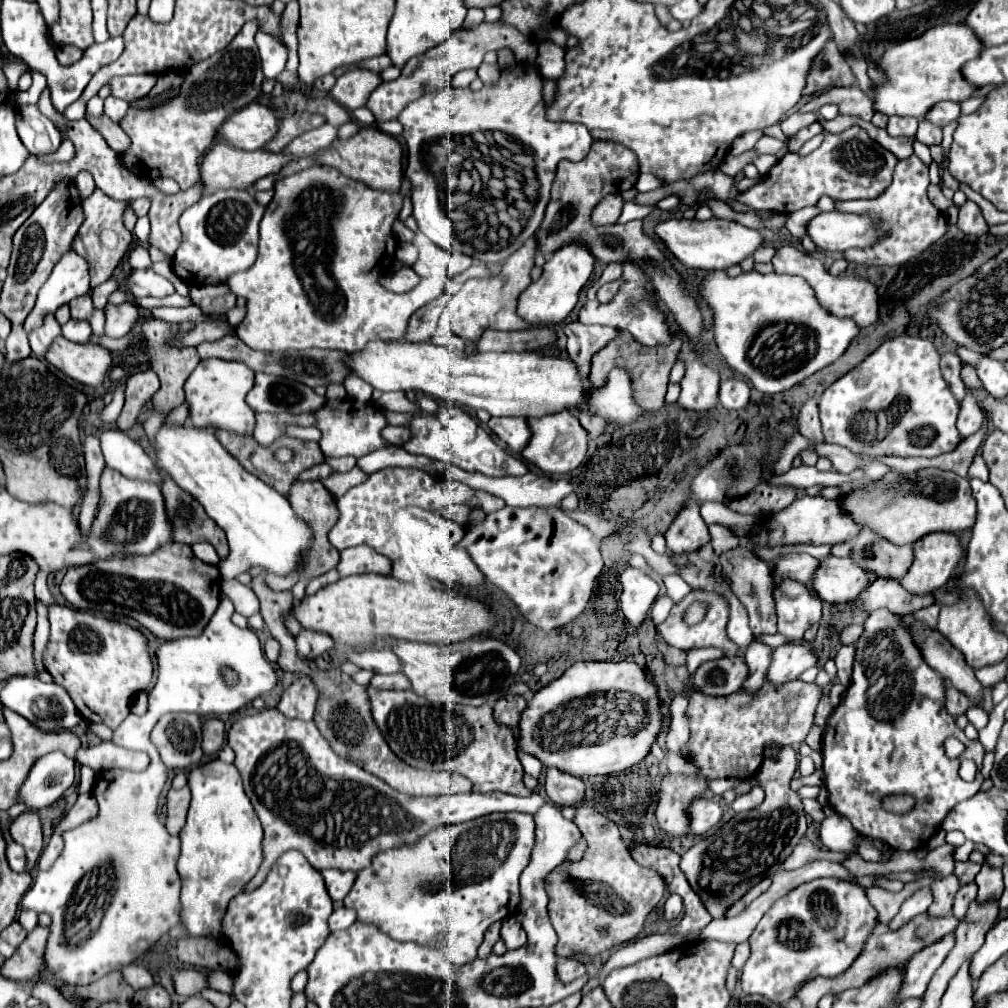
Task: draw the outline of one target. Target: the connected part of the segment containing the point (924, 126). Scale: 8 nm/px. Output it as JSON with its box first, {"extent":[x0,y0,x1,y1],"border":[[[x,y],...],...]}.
{"extent":[915,120,943,146],"border":[[[921,120],[915,138],[917,138],[921,144],[925,144],[925,146],[933,146],[933,144],[941,144],[943,134],[941,134],[941,128],[939,128],[939,126],[929,126],[929,122]]]}

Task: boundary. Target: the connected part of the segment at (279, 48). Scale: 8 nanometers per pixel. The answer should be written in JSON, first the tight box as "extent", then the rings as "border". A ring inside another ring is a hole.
{"extent":[255,32,287,78],"border":[[[263,32],[255,34],[255,44],[261,54],[261,68],[265,78],[277,78],[277,74],[281,74],[285,68],[287,48],[271,34],[263,34]]]}

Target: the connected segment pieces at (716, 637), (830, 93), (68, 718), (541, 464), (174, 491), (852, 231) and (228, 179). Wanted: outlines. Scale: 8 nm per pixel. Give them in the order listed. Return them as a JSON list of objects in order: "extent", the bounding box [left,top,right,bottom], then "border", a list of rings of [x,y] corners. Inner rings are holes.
[{"extent":[657,590,737,656],"border":[[[691,590],[687,594],[687,598],[679,606],[675,606],[671,610],[667,620],[661,626],[657,626],[657,632],[663,636],[663,640],[667,644],[671,644],[671,646],[675,646],[679,650],[685,650],[685,652],[695,650],[695,648],[703,648],[703,646],[717,646],[717,648],[723,648],[727,652],[725,656],[735,656],[737,654],[737,646],[731,640],[727,640],[727,632],[725,632],[727,616],[729,616],[729,608],[727,608],[727,602],[721,596],[709,594],[709,592],[701,592],[701,590]],[[693,602],[703,602],[707,606],[707,614],[699,624],[687,626],[685,620],[683,620],[683,614],[685,614],[685,608],[689,608]]]},{"extent":[801,86,873,120],"border":[[[857,86],[849,88],[829,88],[827,92],[815,96],[811,102],[807,102],[801,112],[813,112],[821,108],[823,104],[837,104],[843,116],[857,116],[861,120],[871,120],[873,118],[873,106],[869,102],[869,96],[859,90]]]},{"extent":[1,676,81,732],"border":[[[13,676],[13,678],[9,678],[1,690],[1,704],[5,708],[21,714],[23,718],[27,718],[33,726],[37,726],[41,730],[49,730],[49,732],[73,730],[81,720],[67,690],[55,682],[45,684],[37,676]]]},{"extent":[521,410,589,474],"border":[[[561,410],[557,414],[547,414],[541,418],[529,418],[527,422],[529,422],[531,438],[521,454],[527,462],[535,464],[545,474],[567,474],[585,460],[589,436],[585,428],[579,424],[577,414],[573,410]]]},{"extent":[161,478,229,560],"border":[[[171,478],[163,480],[161,492],[165,496],[167,516],[173,524],[173,540],[189,546],[209,542],[217,550],[217,556],[225,560],[229,554],[225,532],[205,514],[203,506],[191,494],[181,490]]]},{"extent":[805,212,881,252],"border":[[[843,212],[817,214],[805,224],[805,232],[815,242],[817,248],[827,250],[827,252],[845,252],[849,248],[865,248],[865,246],[871,246],[881,236],[881,232],[877,230],[877,222],[873,222],[869,216],[843,214]]]},{"extent":[199,142,291,194],"border":[[[217,142],[207,154],[205,160],[201,162],[199,170],[201,170],[201,178],[199,182],[205,186],[205,194],[213,194],[217,190],[229,190],[229,188],[237,188],[237,190],[245,190],[249,186],[253,186],[259,178],[269,176],[279,172],[287,162],[291,162],[289,156],[285,154],[269,154],[265,150],[255,150],[255,152],[245,152],[245,150],[237,150],[229,144]]]}]

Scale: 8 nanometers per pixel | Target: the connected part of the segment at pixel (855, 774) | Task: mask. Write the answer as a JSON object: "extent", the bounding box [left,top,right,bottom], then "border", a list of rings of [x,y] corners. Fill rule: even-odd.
{"extent":[823,608,985,850],"border":[[[885,608],[871,612],[869,618],[863,622],[863,634],[861,634],[859,640],[855,642],[855,660],[853,660],[851,684],[849,684],[849,688],[847,688],[847,692],[845,692],[841,704],[839,704],[839,706],[833,710],[833,714],[829,716],[827,726],[825,726],[825,732],[823,732],[823,774],[825,774],[825,788],[827,788],[827,792],[829,792],[829,798],[827,798],[827,800],[829,800],[831,808],[833,808],[837,814],[845,814],[845,818],[851,820],[853,828],[855,828],[861,836],[877,838],[877,840],[881,840],[885,846],[889,846],[889,848],[893,848],[893,850],[917,850],[919,846],[925,846],[927,840],[939,830],[939,826],[941,826],[941,822],[943,822],[943,818],[947,816],[949,810],[953,810],[959,802],[963,802],[963,800],[967,800],[967,798],[971,798],[971,796],[975,796],[975,794],[979,792],[979,788],[981,788],[981,784],[983,784],[981,772],[977,772],[977,776],[975,776],[973,782],[965,782],[965,780],[957,774],[957,770],[959,770],[961,758],[971,758],[971,760],[975,760],[977,768],[981,768],[981,760],[983,760],[983,754],[985,754],[985,752],[983,752],[983,746],[979,744],[979,740],[977,740],[977,742],[967,740],[967,736],[963,734],[963,730],[957,728],[955,718],[953,718],[951,714],[947,714],[947,710],[945,710],[945,690],[947,690],[945,678],[939,676],[939,674],[921,658],[921,650],[919,650],[917,644],[913,642],[911,630],[909,630],[909,626],[903,622],[903,616],[901,616],[901,614],[893,614],[893,612],[885,610]],[[949,736],[955,736],[955,738],[959,738],[959,740],[965,744],[965,752],[963,752],[961,758],[957,758],[957,760],[949,760],[949,758],[945,756],[943,742],[945,742],[945,738],[949,738]],[[887,794],[911,794],[911,796],[915,798],[915,806],[913,806],[907,814],[887,812],[887,810],[881,808],[881,798],[887,796]]]}

